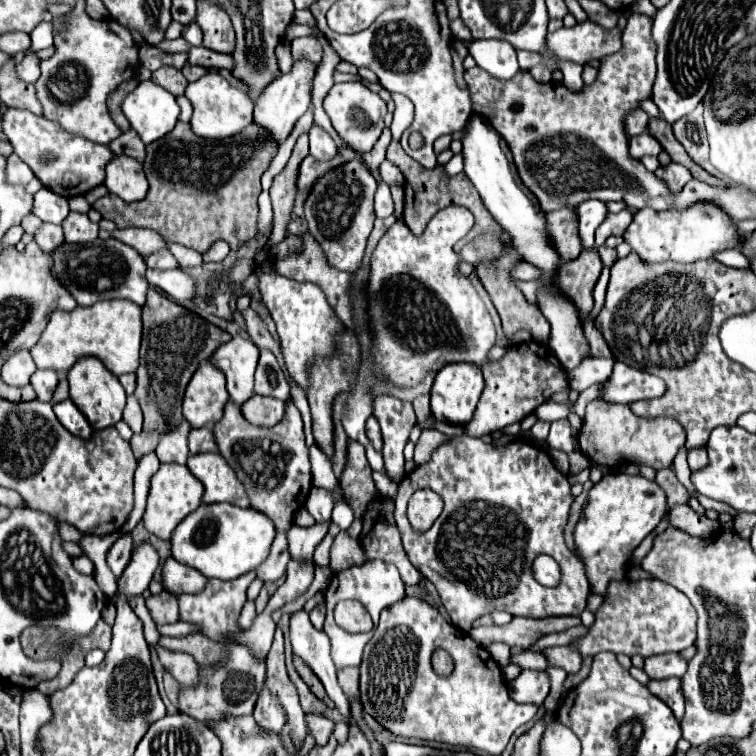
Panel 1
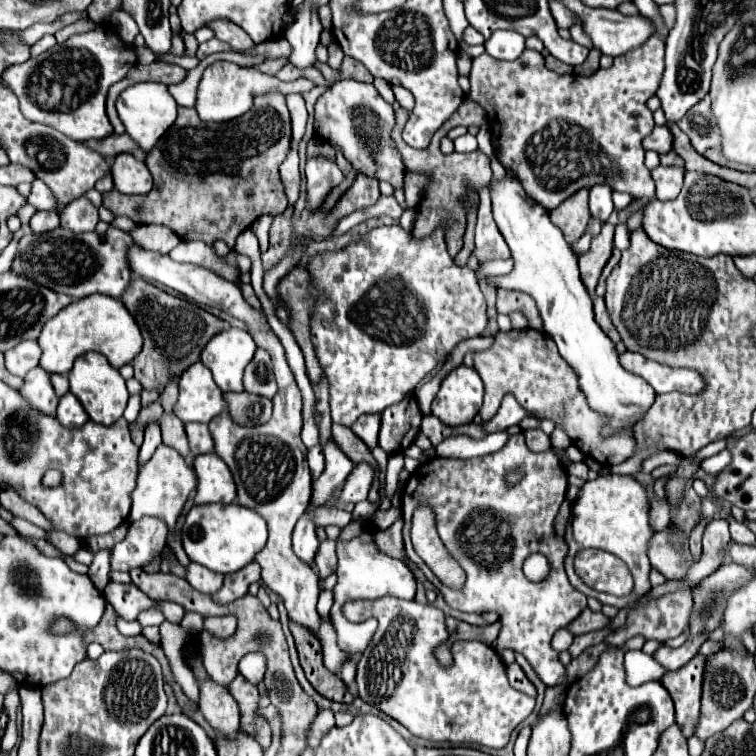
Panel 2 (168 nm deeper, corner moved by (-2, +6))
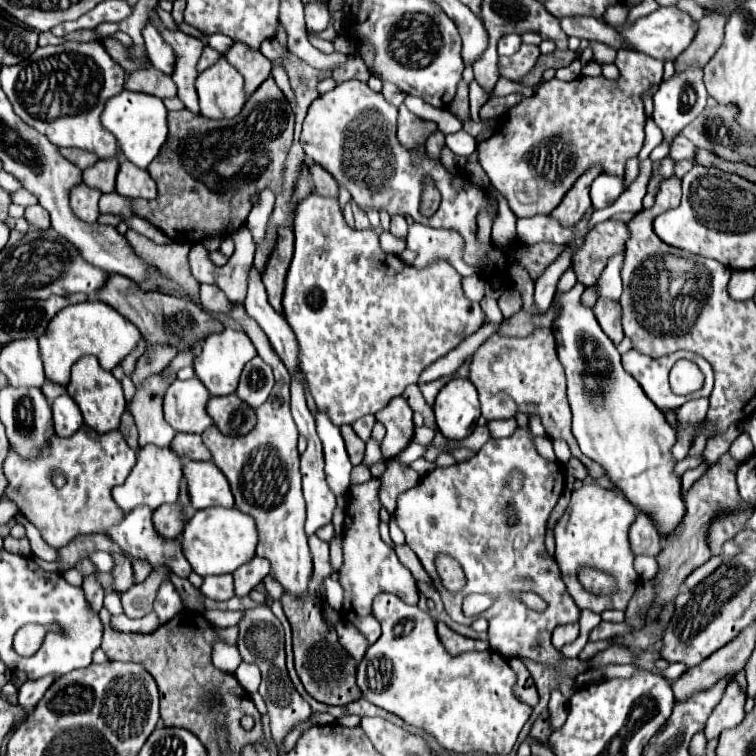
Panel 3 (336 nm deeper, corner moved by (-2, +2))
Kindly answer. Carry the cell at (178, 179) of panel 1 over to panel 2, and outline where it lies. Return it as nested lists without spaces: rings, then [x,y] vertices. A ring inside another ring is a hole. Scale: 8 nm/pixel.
[[[262,94],[254,100],[254,106],[242,118],[220,124],[202,122],[194,108],[178,108],[176,122],[146,156],[146,166],[152,172],[154,188],[146,196],[126,196],[116,190],[104,192],[102,206],[106,206],[114,216],[128,216],[134,224],[162,224],[172,228],[182,240],[202,240],[206,244],[224,240],[228,248],[234,250],[238,234],[250,228],[258,216],[282,214],[286,210],[286,196],[278,178],[278,166],[284,162],[288,150],[290,112],[282,94]]]

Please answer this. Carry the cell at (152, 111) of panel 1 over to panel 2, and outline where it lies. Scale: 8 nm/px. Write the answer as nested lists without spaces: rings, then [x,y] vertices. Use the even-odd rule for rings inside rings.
[[[140,82],[140,84],[126,88],[120,94],[116,102],[116,110],[118,110],[122,124],[126,126],[126,132],[132,136],[132,140],[138,142],[138,146],[144,152],[150,152],[150,148],[158,142],[158,138],[174,124],[176,114],[178,114],[176,112],[178,104],[172,98],[172,94],[168,92],[168,86],[156,84],[156,82]]]

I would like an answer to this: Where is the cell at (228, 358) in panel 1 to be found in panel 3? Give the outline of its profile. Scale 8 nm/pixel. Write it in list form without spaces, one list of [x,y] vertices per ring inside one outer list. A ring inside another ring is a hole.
[[[224,328],[220,334],[210,334],[204,340],[202,352],[194,360],[194,372],[196,372],[196,378],[200,378],[200,382],[206,386],[210,396],[228,396],[228,394],[234,394],[244,364],[254,356],[256,356],[256,348],[244,330]]]

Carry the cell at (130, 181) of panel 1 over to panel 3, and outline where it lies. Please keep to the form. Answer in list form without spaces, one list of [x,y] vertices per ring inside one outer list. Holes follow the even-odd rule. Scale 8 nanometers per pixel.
[[[128,160],[120,162],[116,176],[116,192],[126,198],[156,198],[156,184],[150,174]]]

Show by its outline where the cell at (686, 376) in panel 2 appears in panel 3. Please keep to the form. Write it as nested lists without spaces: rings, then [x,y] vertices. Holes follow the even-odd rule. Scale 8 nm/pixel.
[[[628,350],[626,354],[622,354],[622,366],[624,366],[624,370],[626,372],[630,372],[636,380],[638,380],[638,384],[642,386],[642,390],[646,392],[646,396],[664,412],[664,410],[676,410],[676,408],[680,408],[684,402],[688,402],[688,400],[694,400],[694,398],[702,398],[702,396],[710,396],[710,392],[712,392],[712,386],[714,386],[714,376],[712,376],[712,366],[702,358],[702,356],[698,356],[698,354],[694,354],[694,352],[684,352],[684,350],[680,350],[680,352],[674,352],[674,354],[668,354],[668,356],[662,356],[662,358],[650,358],[650,356],[644,356],[644,354],[640,354],[638,350]],[[680,358],[688,358],[688,360],[692,360],[692,362],[696,362],[698,366],[700,366],[700,370],[702,370],[702,374],[704,374],[704,386],[702,386],[702,390],[698,390],[698,392],[694,392],[694,394],[686,394],[686,396],[678,396],[678,394],[674,394],[672,390],[670,390],[670,384],[668,384],[668,372],[670,372],[670,368],[680,360]]]

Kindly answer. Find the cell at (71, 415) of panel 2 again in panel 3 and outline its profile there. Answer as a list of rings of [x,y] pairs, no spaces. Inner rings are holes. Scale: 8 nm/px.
[[[62,394],[52,402],[52,414],[54,414],[56,434],[62,438],[72,436],[84,424],[76,402],[68,394]]]

